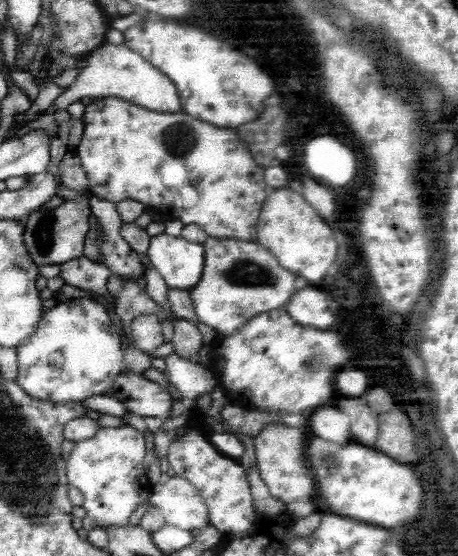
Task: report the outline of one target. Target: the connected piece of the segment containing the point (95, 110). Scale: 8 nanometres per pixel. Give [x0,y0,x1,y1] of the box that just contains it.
[74,97,271,242]

